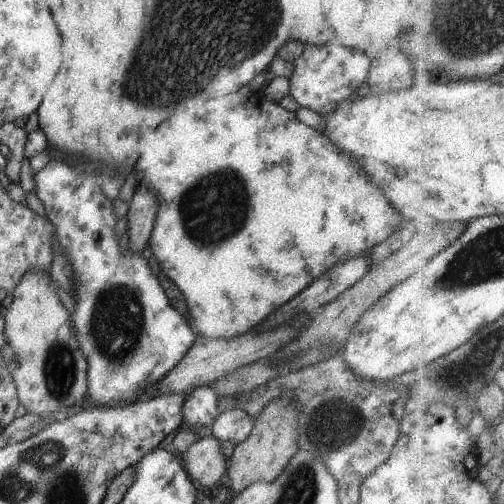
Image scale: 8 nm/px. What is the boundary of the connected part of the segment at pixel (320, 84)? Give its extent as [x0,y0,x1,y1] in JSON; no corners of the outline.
[288,45,370,115]

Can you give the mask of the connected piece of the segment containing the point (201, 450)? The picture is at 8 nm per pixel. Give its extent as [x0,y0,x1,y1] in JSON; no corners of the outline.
[181,434,227,488]

